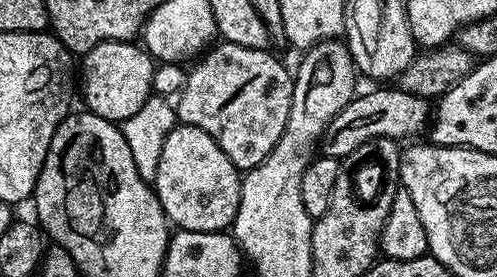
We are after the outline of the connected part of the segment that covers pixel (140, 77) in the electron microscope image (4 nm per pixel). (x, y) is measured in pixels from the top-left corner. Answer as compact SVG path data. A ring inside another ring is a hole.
M109 40L97 44L83 55L84 74L80 76L80 90L84 92L85 107L94 115L122 123L136 114L153 93L153 57L143 47L136 47L131 41Z

